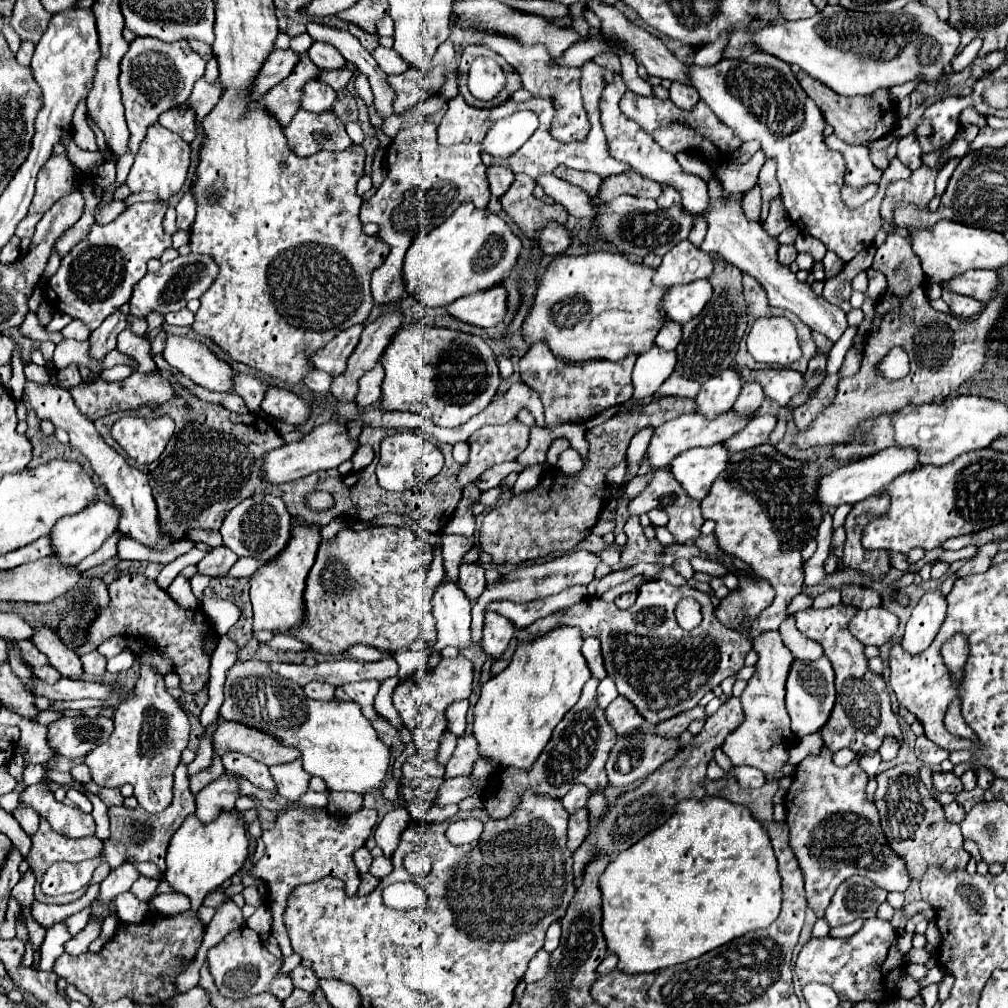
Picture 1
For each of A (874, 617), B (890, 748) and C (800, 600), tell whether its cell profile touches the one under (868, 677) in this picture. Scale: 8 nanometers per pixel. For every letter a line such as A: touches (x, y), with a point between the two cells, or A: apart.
A: touches (850, 630)
B: touches (885, 736)
C: touches (802, 610)

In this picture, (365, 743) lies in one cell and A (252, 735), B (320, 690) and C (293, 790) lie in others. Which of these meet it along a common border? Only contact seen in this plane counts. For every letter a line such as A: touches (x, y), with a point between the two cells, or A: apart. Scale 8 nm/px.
A: touches (267, 734)
B: touches (315, 699)
C: touches (304, 768)

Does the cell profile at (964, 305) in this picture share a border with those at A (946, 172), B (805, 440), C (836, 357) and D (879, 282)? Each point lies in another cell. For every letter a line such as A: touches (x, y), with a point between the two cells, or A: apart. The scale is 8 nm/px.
A: apart
B: touches (959, 317)
C: apart
D: apart

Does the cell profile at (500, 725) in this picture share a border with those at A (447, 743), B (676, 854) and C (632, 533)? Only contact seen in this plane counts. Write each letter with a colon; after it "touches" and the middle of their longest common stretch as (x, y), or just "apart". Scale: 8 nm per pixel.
A: apart
B: apart
C: apart

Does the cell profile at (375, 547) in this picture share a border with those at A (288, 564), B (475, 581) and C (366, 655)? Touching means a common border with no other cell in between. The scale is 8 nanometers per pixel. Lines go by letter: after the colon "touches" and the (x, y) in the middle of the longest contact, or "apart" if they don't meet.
A: touches (304, 590)
B: apart
C: touches (371, 646)

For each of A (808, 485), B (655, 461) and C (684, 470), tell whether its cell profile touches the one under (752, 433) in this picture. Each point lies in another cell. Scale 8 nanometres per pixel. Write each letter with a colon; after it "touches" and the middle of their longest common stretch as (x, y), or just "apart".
A: touches (748, 448)
B: touches (737, 431)
C: touches (725, 448)

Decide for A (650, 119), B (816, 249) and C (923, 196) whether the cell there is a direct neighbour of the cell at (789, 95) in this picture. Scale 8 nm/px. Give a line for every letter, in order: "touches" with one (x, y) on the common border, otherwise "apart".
A: touches (721, 121)
B: touches (815, 238)
C: touches (886, 190)

